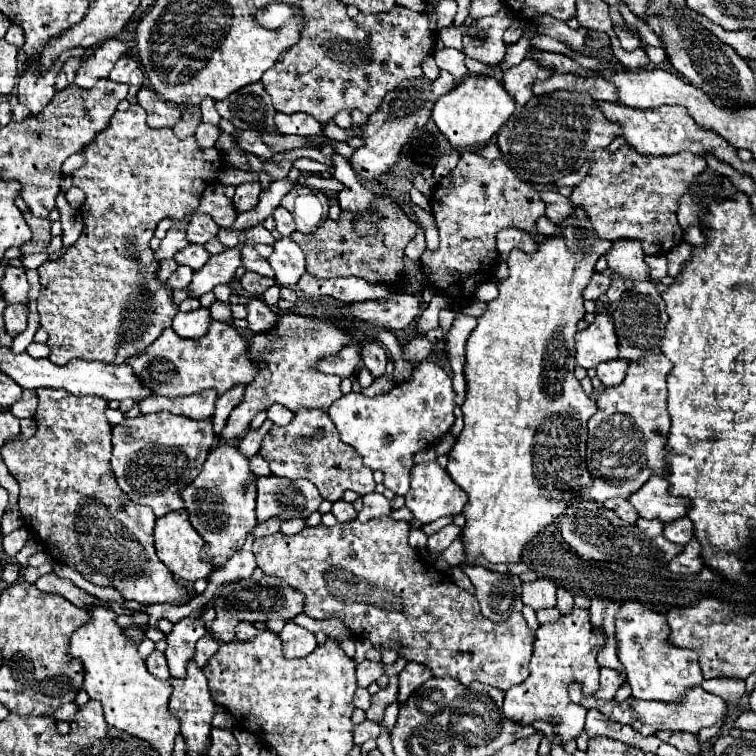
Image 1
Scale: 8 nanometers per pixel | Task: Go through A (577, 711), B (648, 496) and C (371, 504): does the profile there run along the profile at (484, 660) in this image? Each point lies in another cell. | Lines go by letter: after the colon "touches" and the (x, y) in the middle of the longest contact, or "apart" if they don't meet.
A: touches (528, 664)
B: apart
C: touches (372, 518)

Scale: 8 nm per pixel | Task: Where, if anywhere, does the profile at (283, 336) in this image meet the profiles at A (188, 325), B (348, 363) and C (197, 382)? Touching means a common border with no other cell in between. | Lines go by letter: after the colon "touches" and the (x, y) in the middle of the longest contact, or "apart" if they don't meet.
A: apart
B: touches (327, 358)
C: touches (251, 363)

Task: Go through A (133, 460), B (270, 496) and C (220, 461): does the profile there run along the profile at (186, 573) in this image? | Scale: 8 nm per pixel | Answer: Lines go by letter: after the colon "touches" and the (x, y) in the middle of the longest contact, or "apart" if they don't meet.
A: touches (169, 512)
B: apart
C: touches (200, 536)

